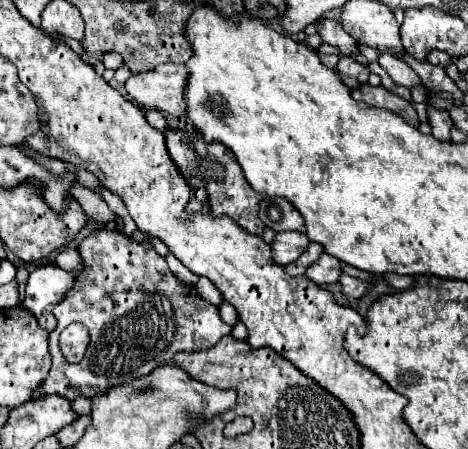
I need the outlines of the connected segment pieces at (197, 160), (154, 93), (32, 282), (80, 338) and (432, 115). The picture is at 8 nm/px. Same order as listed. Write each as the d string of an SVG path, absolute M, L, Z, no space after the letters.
M168 128L164 132L166 136L166 148L168 154L172 156L172 162L180 170L180 174L186 178L188 186L192 190L206 188L208 198L210 198L210 210L214 216L230 216L240 228L244 228L248 234L262 234L264 224L258 218L258 202L260 194L252 190L248 180L242 174L242 168L232 154L222 142L206 142L198 130L192 132L182 132Z
M160 64L152 72L130 76L126 82L128 96L144 110L154 108L172 116L186 114L184 92L188 86L188 68L184 64Z
M56 264L38 266L34 272L30 272L26 284L26 298L22 306L38 318L48 306L54 306L60 300L64 300L72 284L74 284L74 274L62 270L60 266Z
M70 324L60 334L60 350L70 364L76 364L84 358L88 342L90 342L90 336L84 324Z
M426 102L428 106L428 122L432 126L432 136L440 142L450 140L450 128L452 128L452 118L448 114L448 110L436 108L430 102Z

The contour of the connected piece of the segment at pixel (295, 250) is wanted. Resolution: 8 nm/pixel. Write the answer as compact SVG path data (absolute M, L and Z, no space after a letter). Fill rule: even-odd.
M280 232L274 236L272 242L272 264L290 264L292 260L298 260L300 252L310 244L306 234L300 232Z

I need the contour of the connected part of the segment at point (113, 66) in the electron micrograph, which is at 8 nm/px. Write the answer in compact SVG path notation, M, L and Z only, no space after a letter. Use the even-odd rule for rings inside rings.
M108 52L102 56L102 62L106 69L116 71L123 64L123 59L116 52Z

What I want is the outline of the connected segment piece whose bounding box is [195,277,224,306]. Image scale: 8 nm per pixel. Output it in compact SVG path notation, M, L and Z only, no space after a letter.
M206 277L199 278L198 284L195 285L195 289L206 302L216 302L216 306L220 306L220 304L224 302L220 290Z

